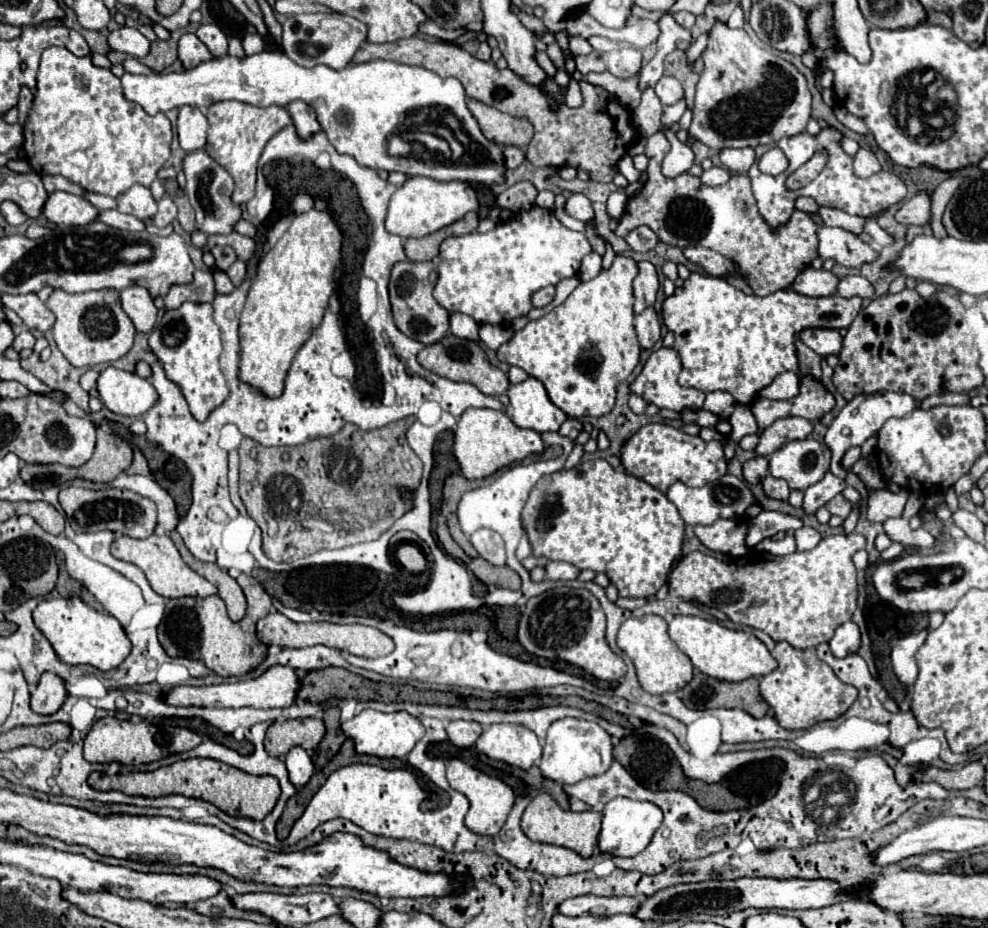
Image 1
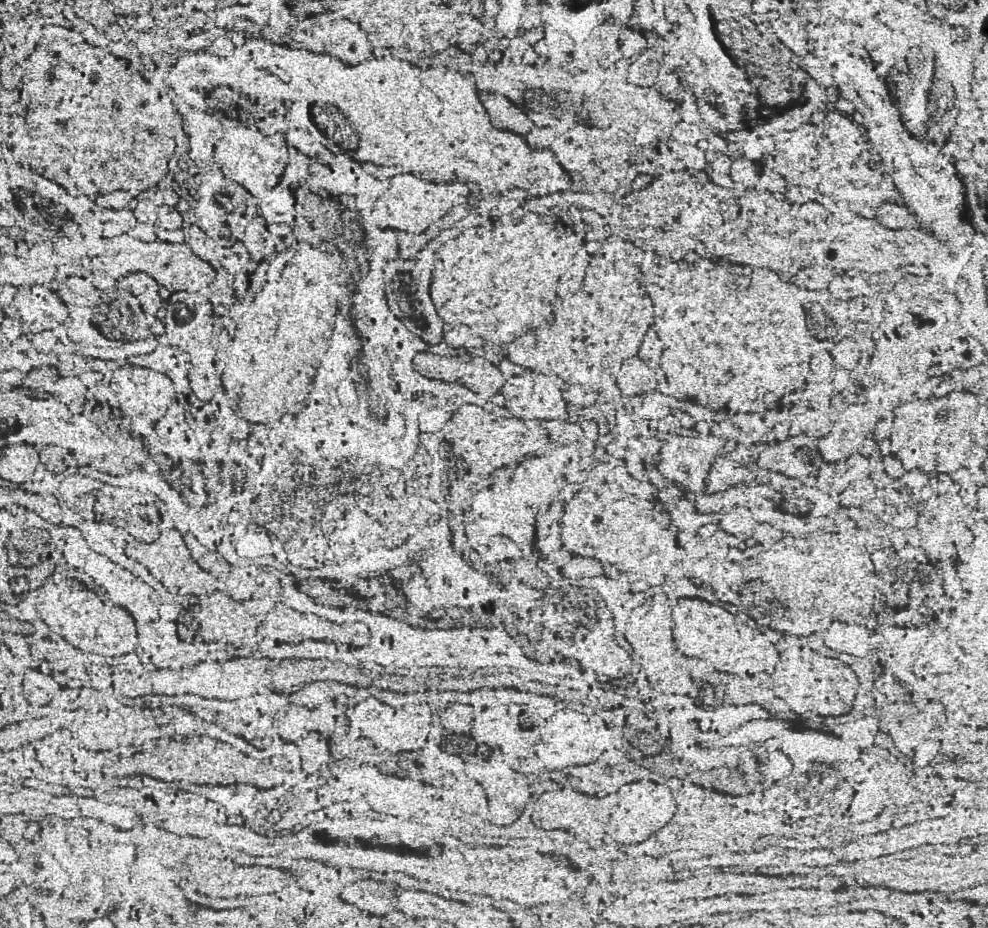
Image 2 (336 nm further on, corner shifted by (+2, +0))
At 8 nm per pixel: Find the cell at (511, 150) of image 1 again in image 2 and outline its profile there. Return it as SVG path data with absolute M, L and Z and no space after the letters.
M532 128L526 136L522 136L530 148L548 148L550 142L554 140L554 132L550 128Z

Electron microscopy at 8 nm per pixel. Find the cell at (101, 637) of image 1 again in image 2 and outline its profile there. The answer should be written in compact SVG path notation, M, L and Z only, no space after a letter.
M44 582L36 598L36 614L50 632L84 652L98 656L122 656L130 654L136 646L136 626L130 614L122 608L102 602L84 582Z

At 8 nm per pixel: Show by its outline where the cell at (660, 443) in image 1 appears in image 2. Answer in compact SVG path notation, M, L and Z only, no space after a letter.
M688 434L678 444L666 442L656 460L658 474L684 490L698 494L704 486L706 474L714 464L720 440L714 436Z

